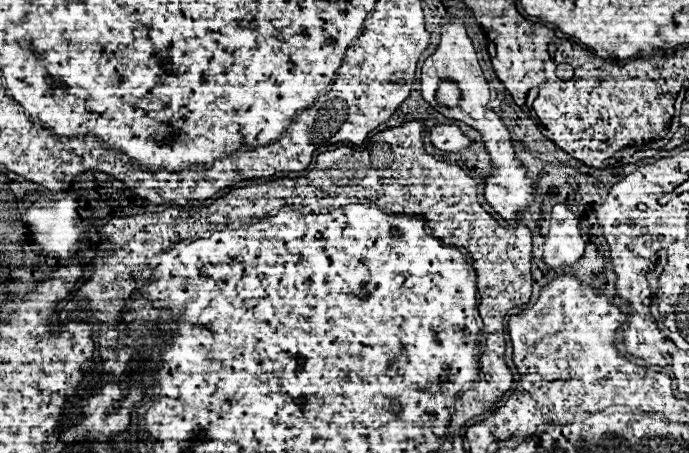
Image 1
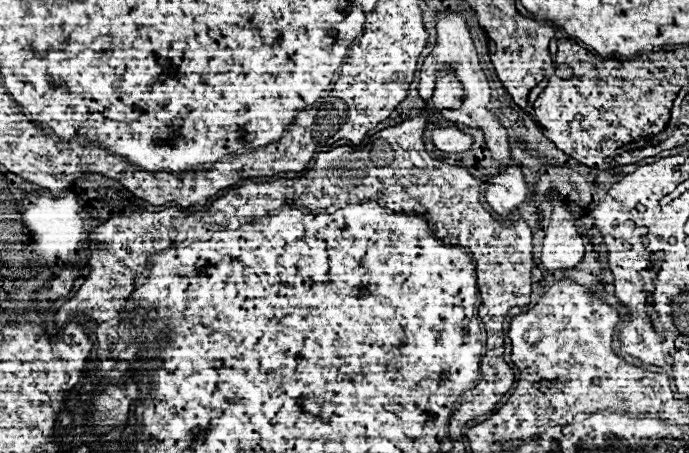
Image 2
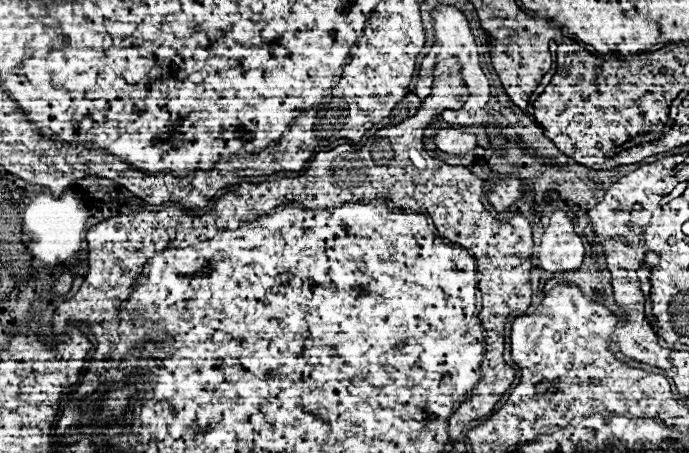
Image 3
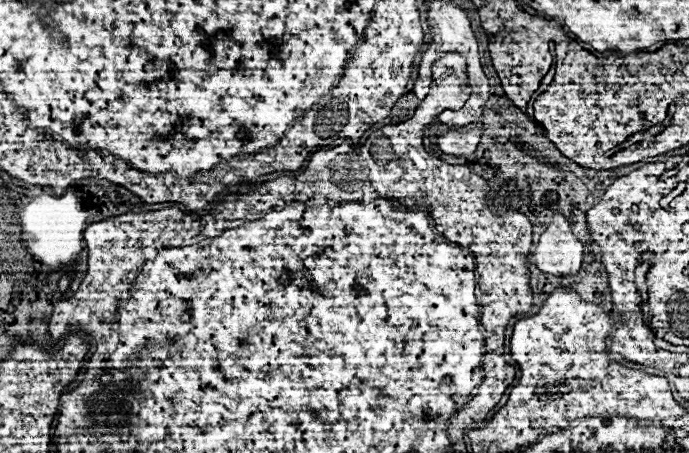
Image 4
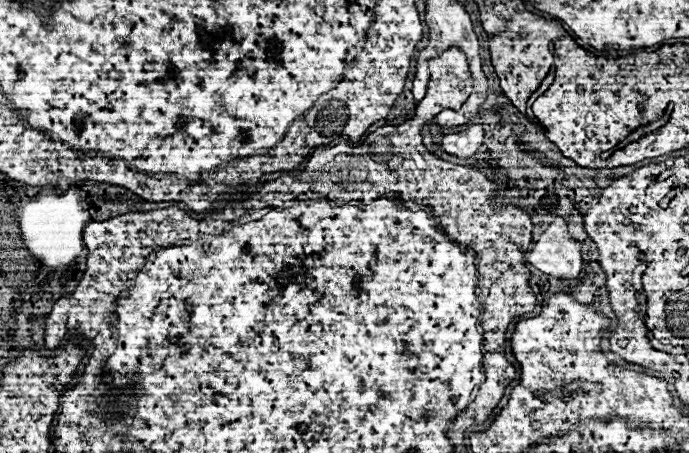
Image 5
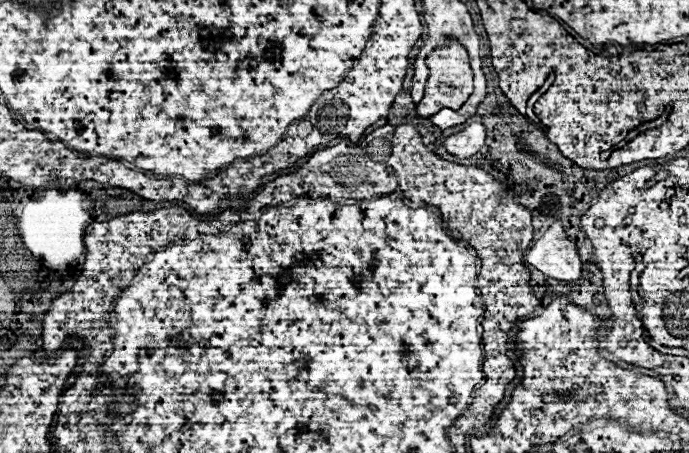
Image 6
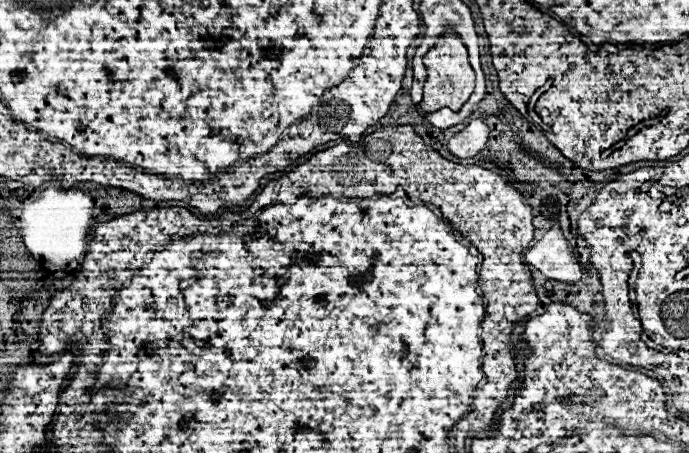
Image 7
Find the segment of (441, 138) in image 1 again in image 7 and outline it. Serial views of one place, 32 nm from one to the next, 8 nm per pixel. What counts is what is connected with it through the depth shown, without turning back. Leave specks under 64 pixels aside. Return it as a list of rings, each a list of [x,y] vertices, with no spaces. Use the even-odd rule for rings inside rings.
[[[472,120],[462,132],[448,140],[448,150],[458,158],[472,158],[486,146],[488,134],[490,130],[482,120]]]

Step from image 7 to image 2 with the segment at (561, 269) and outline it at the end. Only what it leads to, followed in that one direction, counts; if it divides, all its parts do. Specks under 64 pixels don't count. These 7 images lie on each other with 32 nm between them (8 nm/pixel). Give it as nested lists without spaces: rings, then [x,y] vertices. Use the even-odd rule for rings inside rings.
[[[554,206],[552,222],[544,236],[542,264],[548,270],[574,268],[584,256],[584,242],[576,230],[576,218],[564,208]]]

